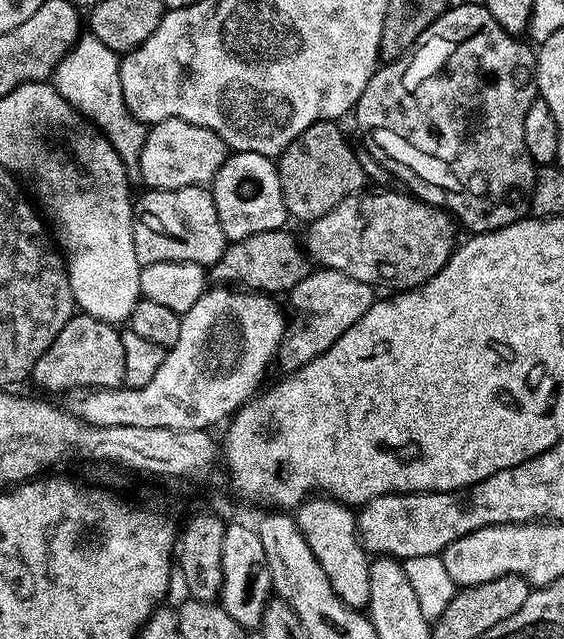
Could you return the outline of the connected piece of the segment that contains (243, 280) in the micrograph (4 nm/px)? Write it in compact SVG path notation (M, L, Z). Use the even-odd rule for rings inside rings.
M287 228L274 231L262 231L258 235L250 235L241 241L231 242L225 248L222 259L210 266L210 277L216 283L239 282L249 291L259 291L269 295L277 295L283 291L291 291L300 280L310 272L310 258L305 246L288 233ZM240 280L240 281L236 281Z

